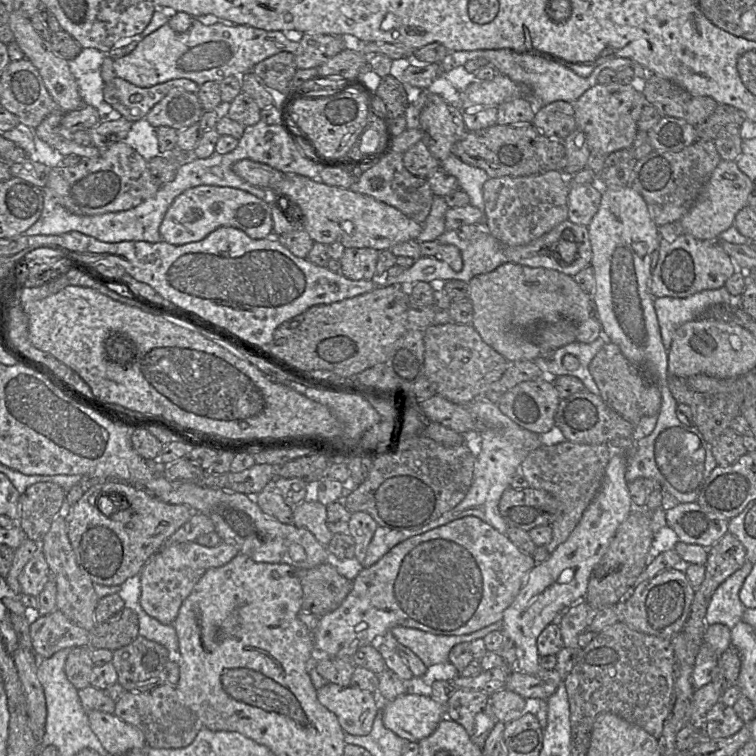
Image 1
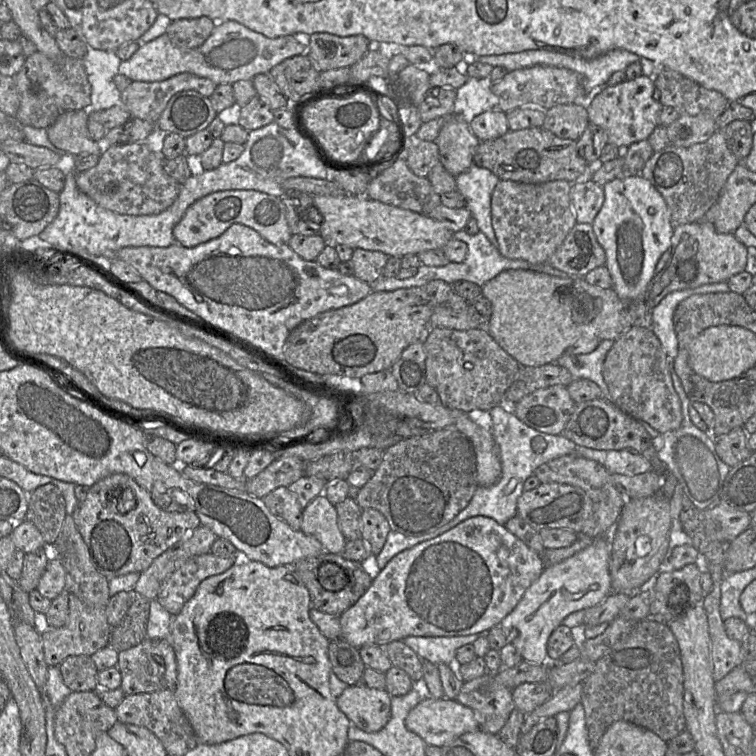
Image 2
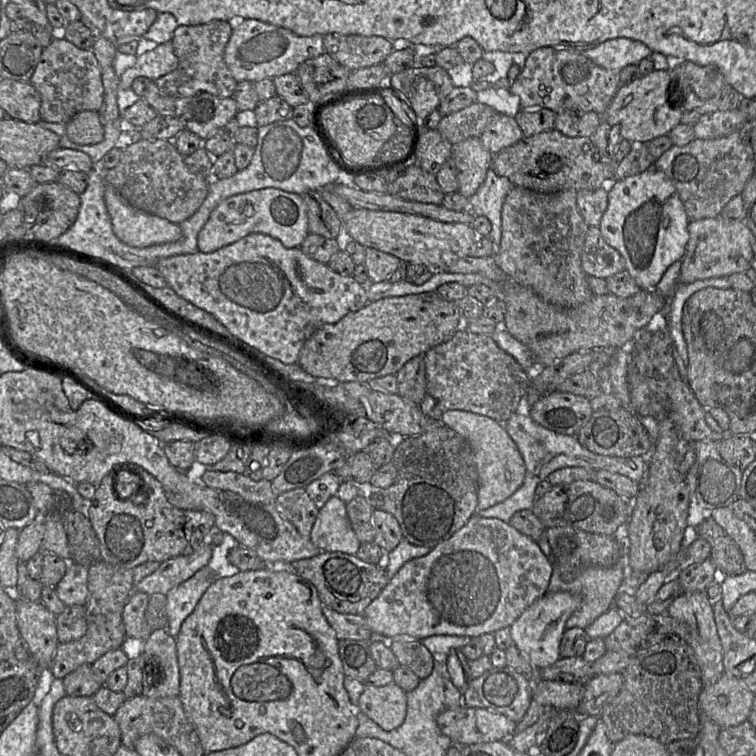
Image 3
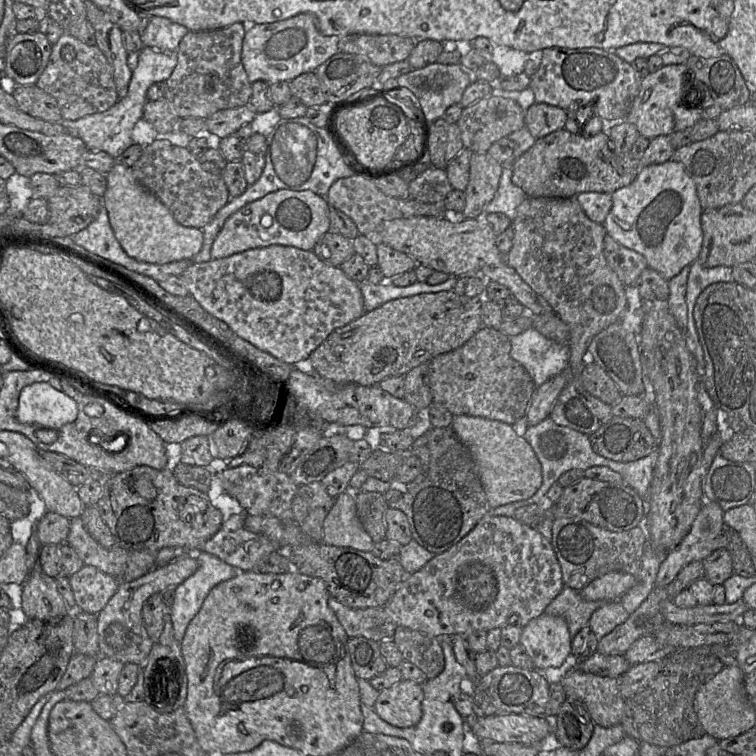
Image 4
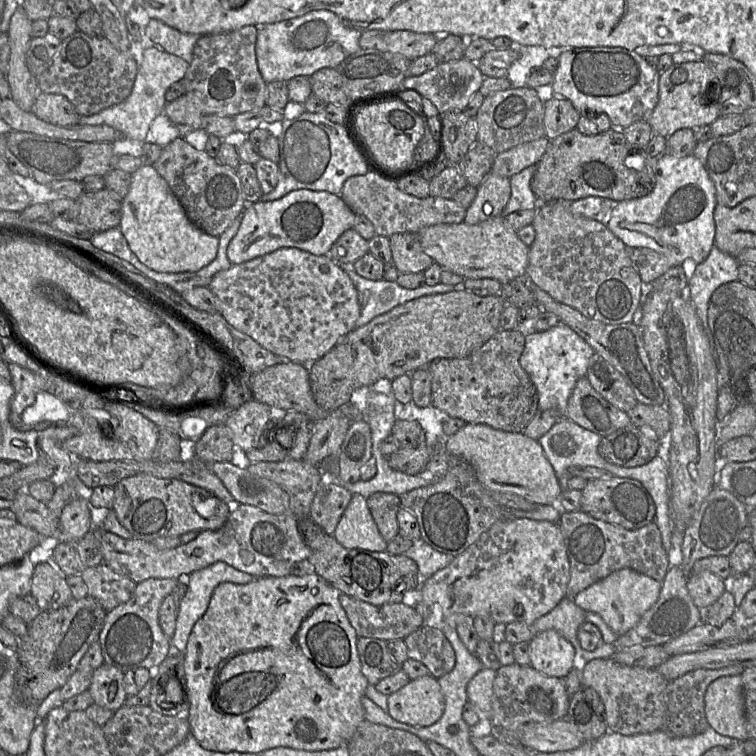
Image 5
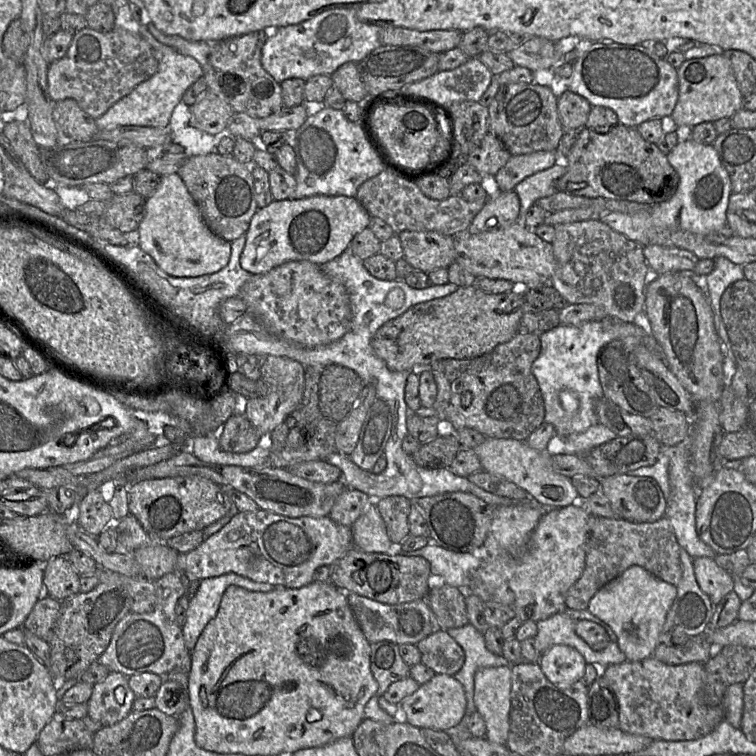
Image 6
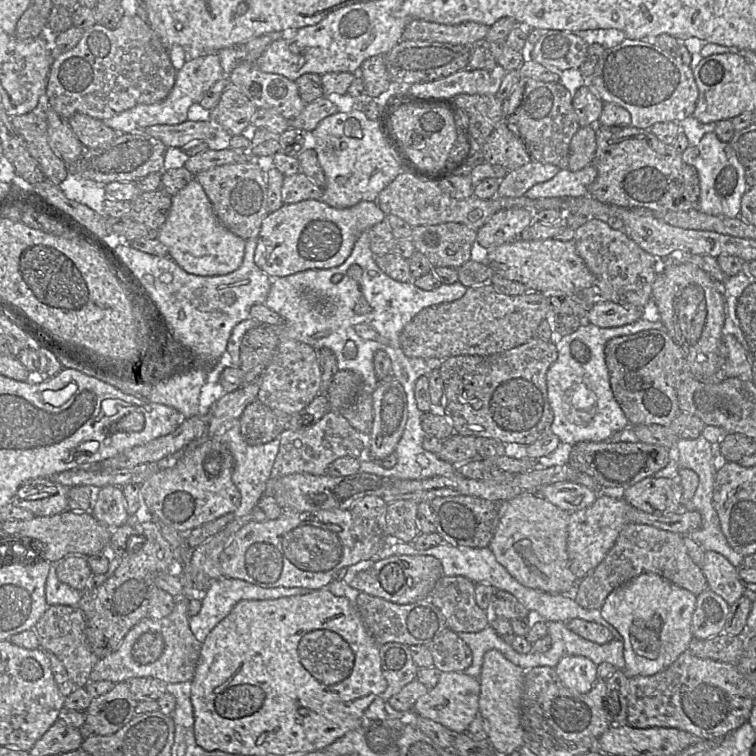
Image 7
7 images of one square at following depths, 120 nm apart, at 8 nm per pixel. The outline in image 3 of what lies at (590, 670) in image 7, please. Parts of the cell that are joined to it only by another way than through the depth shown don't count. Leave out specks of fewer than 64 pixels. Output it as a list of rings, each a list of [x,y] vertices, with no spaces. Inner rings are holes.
[[[569,592],[546,593],[531,604],[510,626],[514,644],[535,669],[547,667],[561,658],[560,642],[567,619],[579,608],[580,599]]]

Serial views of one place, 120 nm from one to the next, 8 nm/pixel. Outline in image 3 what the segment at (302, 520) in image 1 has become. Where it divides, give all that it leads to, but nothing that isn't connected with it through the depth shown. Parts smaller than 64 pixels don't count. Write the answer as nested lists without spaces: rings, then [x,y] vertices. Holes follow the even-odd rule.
[[[332,496],[319,509],[310,540],[321,551],[354,555],[361,543],[354,533],[346,511],[346,503]]]

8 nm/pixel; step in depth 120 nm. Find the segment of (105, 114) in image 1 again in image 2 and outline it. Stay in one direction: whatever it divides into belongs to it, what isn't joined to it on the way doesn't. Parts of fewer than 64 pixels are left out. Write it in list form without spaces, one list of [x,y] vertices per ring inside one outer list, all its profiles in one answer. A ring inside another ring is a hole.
[[[89,47],[82,61],[91,85],[89,112],[121,104],[121,92],[115,85],[114,77],[119,73],[122,61],[116,52]]]

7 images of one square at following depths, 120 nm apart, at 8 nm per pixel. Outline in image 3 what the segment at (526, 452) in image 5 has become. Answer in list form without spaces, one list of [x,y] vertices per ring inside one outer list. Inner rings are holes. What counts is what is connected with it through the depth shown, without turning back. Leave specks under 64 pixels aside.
[[[445,410],[440,422],[461,435],[471,446],[478,474],[478,510],[506,500],[522,485],[525,463],[503,424],[484,415],[461,410]]]

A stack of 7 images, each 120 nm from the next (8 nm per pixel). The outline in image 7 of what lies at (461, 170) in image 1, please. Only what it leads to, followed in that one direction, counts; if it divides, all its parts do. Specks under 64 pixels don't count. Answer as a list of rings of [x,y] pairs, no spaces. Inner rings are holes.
[[[593,163],[579,171],[560,169],[552,179],[534,185],[524,196],[530,199],[589,196],[588,187],[596,177],[597,168]]]

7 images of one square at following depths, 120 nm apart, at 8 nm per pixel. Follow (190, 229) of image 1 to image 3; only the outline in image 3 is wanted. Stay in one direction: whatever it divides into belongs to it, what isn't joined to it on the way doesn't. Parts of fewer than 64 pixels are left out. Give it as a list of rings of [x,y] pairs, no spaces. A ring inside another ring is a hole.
[[[264,188],[230,196],[211,212],[197,237],[198,250],[212,253],[250,233],[263,233],[279,240],[286,248],[299,247],[309,234],[306,206],[300,194]]]

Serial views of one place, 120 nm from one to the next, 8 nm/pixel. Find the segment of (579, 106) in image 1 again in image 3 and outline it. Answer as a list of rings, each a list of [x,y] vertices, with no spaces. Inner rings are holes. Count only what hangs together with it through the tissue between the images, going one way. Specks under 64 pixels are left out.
[[[653,70],[643,77],[623,84],[607,110],[601,115],[603,121],[618,125],[622,138],[632,143],[648,142],[656,137],[668,135],[676,125],[681,123],[684,112],[668,102],[667,91],[670,80],[669,70]]]

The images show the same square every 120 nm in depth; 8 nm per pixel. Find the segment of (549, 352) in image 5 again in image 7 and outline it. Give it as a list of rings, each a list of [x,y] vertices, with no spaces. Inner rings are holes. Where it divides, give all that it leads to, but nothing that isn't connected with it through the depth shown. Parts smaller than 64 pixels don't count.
[[[643,319],[611,328],[602,328],[585,322],[572,334],[554,339],[558,357],[548,369],[546,380],[548,400],[553,412],[550,429],[562,443],[573,446],[579,442],[603,442],[616,432],[631,426],[614,398],[604,348],[614,337],[653,328],[657,329],[657,321]]]

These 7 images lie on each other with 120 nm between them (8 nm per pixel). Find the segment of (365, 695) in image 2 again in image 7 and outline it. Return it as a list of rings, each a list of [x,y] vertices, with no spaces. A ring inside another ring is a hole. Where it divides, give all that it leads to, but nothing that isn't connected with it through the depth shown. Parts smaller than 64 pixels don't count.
[[[441,672],[437,685],[416,701],[412,712],[456,733],[468,734],[469,725],[479,716],[479,697],[479,679],[464,672]]]

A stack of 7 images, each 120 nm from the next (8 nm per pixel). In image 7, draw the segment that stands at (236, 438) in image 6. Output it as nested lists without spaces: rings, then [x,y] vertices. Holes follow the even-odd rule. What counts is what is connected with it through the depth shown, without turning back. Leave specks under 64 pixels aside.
[[[256,399],[245,407],[239,418],[241,434],[250,445],[268,443],[286,429],[290,416]]]

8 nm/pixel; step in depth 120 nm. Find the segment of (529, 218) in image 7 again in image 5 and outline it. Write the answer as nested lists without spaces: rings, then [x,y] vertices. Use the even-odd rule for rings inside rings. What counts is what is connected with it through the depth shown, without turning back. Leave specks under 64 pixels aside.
[[[491,171],[477,187],[477,195],[466,209],[464,223],[474,225],[501,217],[510,197],[510,178]]]

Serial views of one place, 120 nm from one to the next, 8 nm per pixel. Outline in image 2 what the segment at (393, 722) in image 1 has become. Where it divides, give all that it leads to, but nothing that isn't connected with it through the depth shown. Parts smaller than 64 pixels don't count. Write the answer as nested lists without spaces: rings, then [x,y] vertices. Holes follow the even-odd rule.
[[[430,697],[421,701],[409,712],[405,719],[405,725],[409,731],[421,737],[428,746],[436,747],[446,746],[465,733],[480,731],[470,708],[456,700],[445,698]]]

